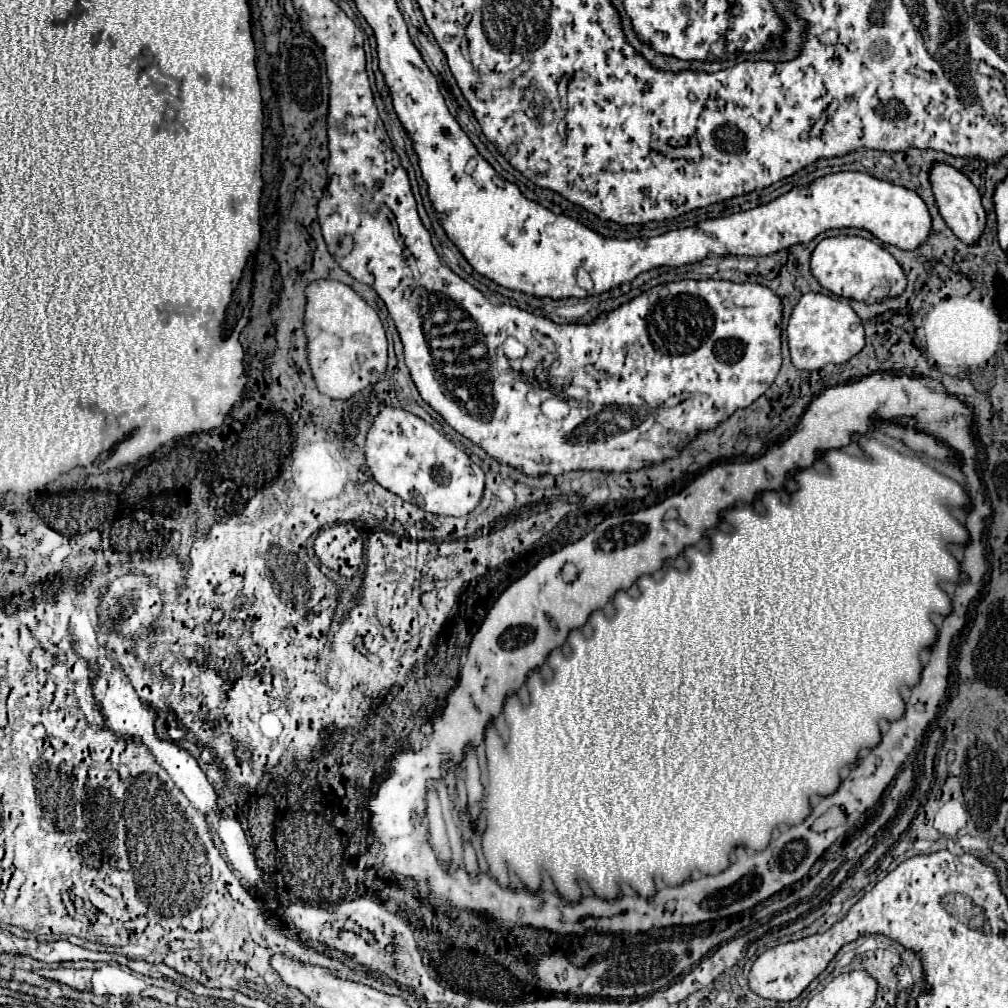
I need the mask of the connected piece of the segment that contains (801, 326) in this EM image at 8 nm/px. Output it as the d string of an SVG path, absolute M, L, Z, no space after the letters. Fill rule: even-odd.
M809 292L803 294L793 308L787 326L787 342L791 360L801 370L817 370L825 364L845 364L849 358L861 352L865 346L865 332L861 320L853 312L853 308L839 300L825 294Z

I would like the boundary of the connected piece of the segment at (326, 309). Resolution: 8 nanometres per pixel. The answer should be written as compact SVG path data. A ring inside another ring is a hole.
M315 280L305 288L305 336L307 336L307 356L317 390L333 400L349 400L359 394L359 390L373 386L385 376L387 370L387 338L377 312L349 286L337 280Z

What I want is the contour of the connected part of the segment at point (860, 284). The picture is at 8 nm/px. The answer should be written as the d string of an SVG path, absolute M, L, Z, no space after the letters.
M861 236L823 238L811 254L811 274L829 292L861 302L879 302L885 298L885 290L887 296L897 296L907 284L897 260L883 246Z

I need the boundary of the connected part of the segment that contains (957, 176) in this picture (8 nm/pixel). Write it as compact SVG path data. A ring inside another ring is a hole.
M933 162L929 170L929 180L933 188L933 196L937 202L937 208L947 222L947 226L959 236L965 238L965 242L977 242L983 228L985 228L985 210L981 206L981 196L973 182L957 168L953 168L947 162Z

